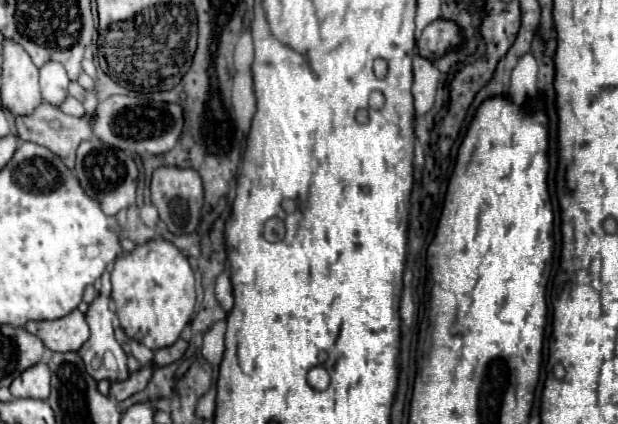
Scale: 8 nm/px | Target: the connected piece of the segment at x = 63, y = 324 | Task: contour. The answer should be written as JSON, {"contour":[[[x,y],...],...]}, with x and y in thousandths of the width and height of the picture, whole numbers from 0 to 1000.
{"contour":[[[120,729],[117,738],[110,738],[100,752],[49,757],[49,762],[42,762],[42,781],[65,795],[68,809],[81,828],[97,828],[97,833],[126,828],[133,818],[133,809],[142,804],[142,795],[146,795],[142,762],[126,729]]]}

